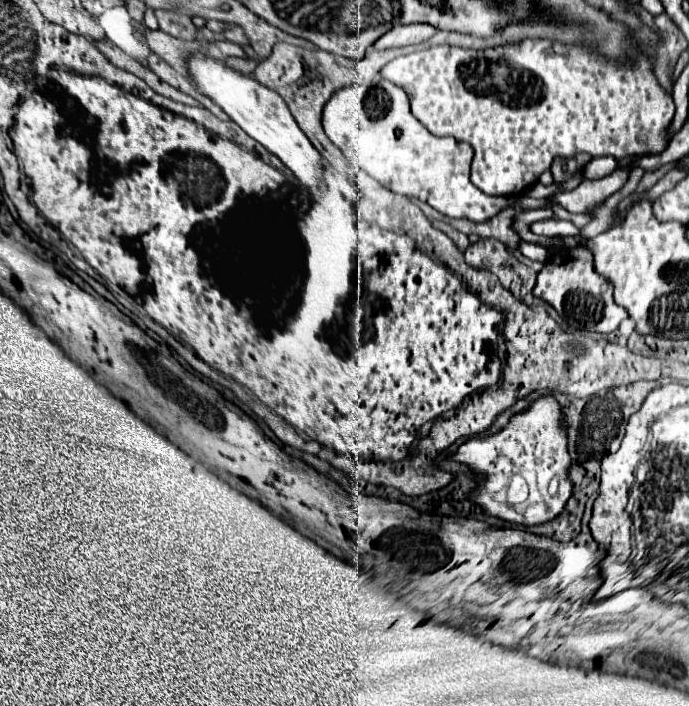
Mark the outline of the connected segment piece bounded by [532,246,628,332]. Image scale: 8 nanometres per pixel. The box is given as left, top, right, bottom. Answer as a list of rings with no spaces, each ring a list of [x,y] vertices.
[[[576,246],[572,250],[564,250],[552,256],[538,272],[536,288],[532,290],[532,294],[552,304],[554,310],[578,330],[614,332],[620,322],[628,318],[628,312],[622,310],[622,306],[618,306],[612,298],[612,284],[596,274],[592,264],[592,252],[586,246]]]

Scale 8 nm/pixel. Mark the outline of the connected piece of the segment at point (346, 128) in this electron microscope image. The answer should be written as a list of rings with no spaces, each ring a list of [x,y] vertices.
[[[382,80],[378,86],[348,86],[348,88],[336,90],[330,102],[326,104],[326,110],[322,114],[322,124],[324,124],[326,136],[344,152],[344,156],[352,166],[364,170],[368,176],[378,180],[394,194],[418,198],[450,218],[468,218],[474,222],[484,222],[494,214],[498,214],[502,208],[512,206],[512,198],[490,198],[470,182],[472,152],[474,152],[472,146],[452,136],[430,134],[412,116],[410,100],[406,92],[388,80]]]

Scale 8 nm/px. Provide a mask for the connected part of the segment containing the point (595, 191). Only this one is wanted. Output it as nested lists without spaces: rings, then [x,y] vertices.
[[[634,158],[622,160],[618,164],[620,168],[614,174],[610,174],[610,176],[606,176],[602,180],[584,178],[582,184],[572,192],[560,192],[560,194],[554,194],[550,198],[542,198],[542,200],[534,200],[530,196],[526,196],[526,198],[520,196],[520,202],[516,206],[522,208],[522,210],[536,210],[536,208],[552,208],[552,206],[558,204],[568,212],[586,212],[586,210],[594,208],[598,202],[606,200],[610,194],[618,192],[624,186],[624,182],[628,178],[628,168],[626,166],[632,160]]]

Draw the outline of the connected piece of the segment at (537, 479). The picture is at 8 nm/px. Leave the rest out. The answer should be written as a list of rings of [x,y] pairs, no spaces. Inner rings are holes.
[[[552,396],[538,398],[528,412],[514,416],[502,432],[464,442],[458,448],[454,460],[468,464],[472,472],[476,472],[478,476],[484,476],[484,478],[478,478],[478,488],[476,492],[472,492],[472,500],[480,504],[486,514],[514,522],[514,524],[536,526],[536,524],[550,522],[564,510],[568,498],[572,496],[572,482],[568,478],[568,468],[570,468],[568,442],[566,442],[566,432],[562,426],[560,406]]]

